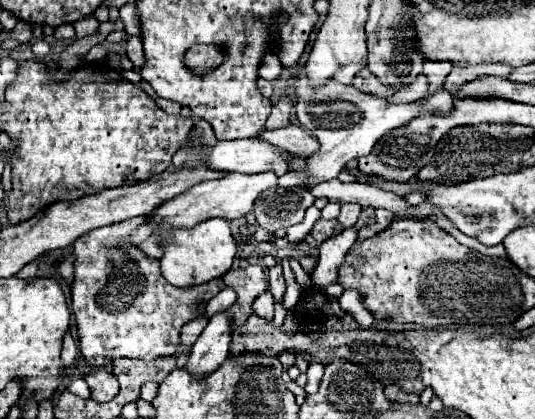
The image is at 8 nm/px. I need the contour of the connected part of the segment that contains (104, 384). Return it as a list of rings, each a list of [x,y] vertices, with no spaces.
[[[95,368],[91,370],[87,376],[85,376],[85,382],[91,390],[91,398],[95,402],[109,402],[117,396],[119,392],[119,382],[117,378],[107,372],[107,370],[101,370],[101,368]]]

